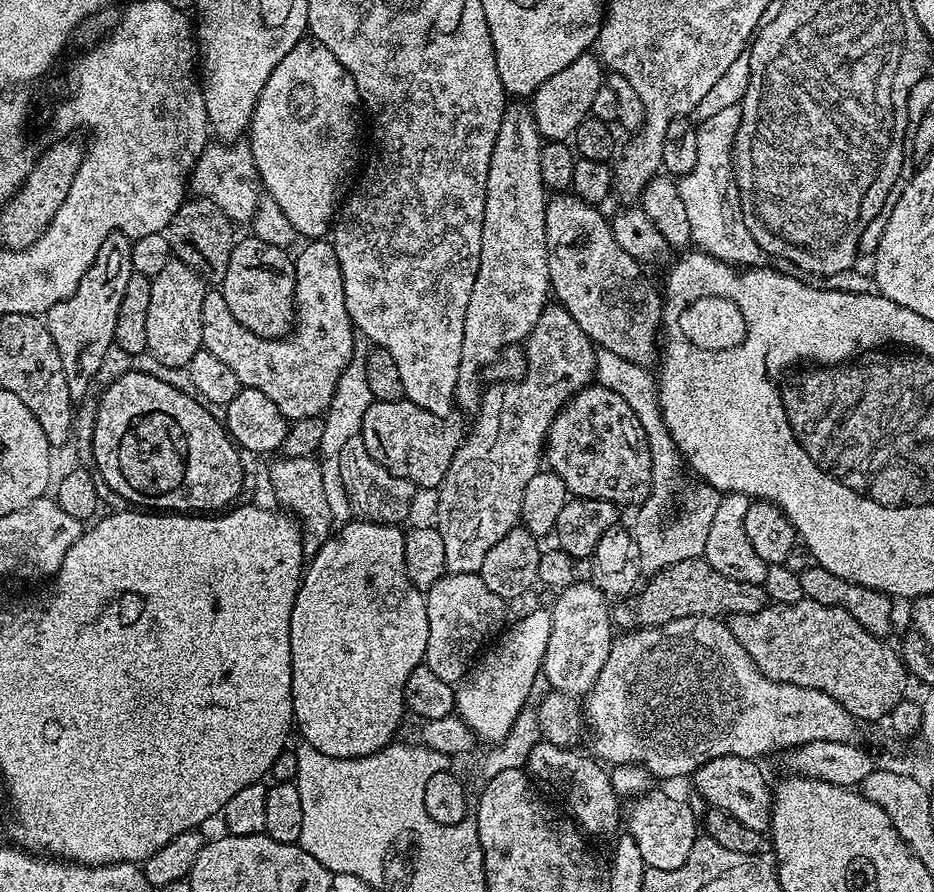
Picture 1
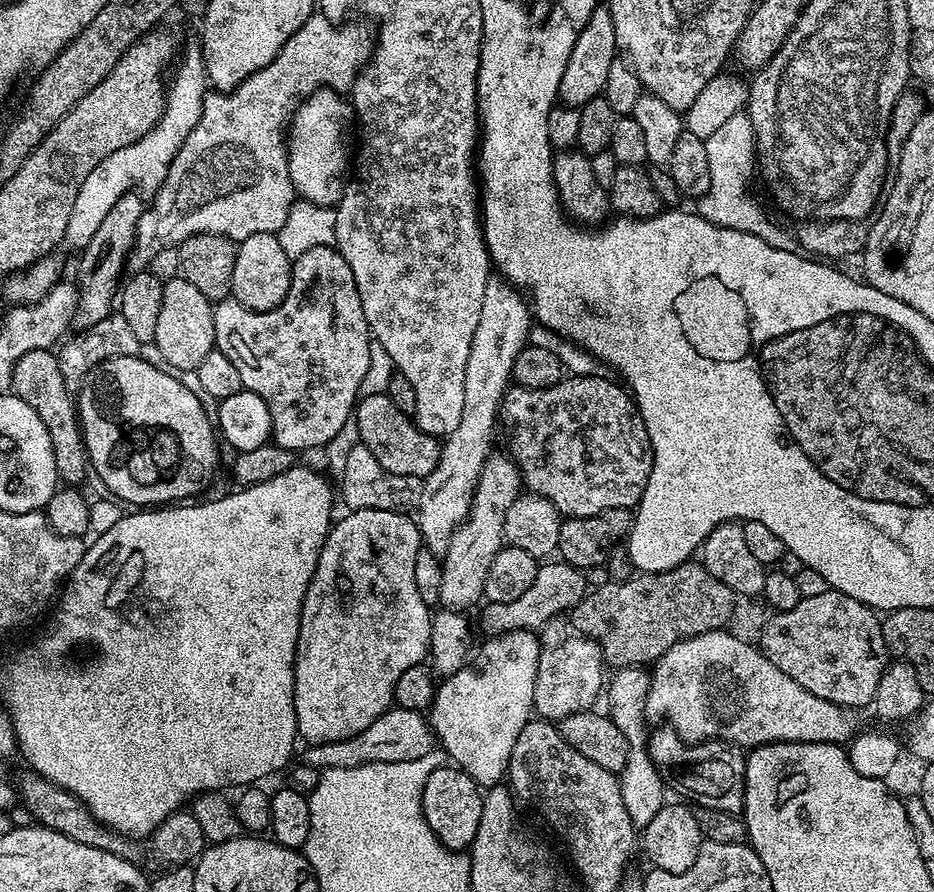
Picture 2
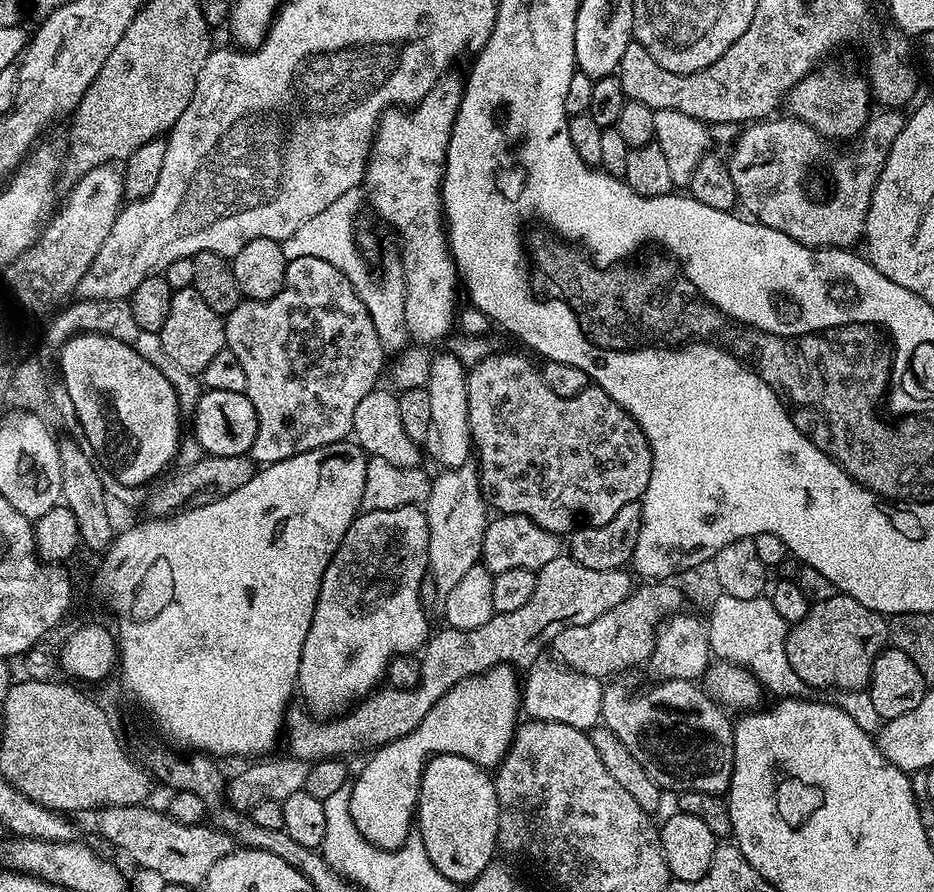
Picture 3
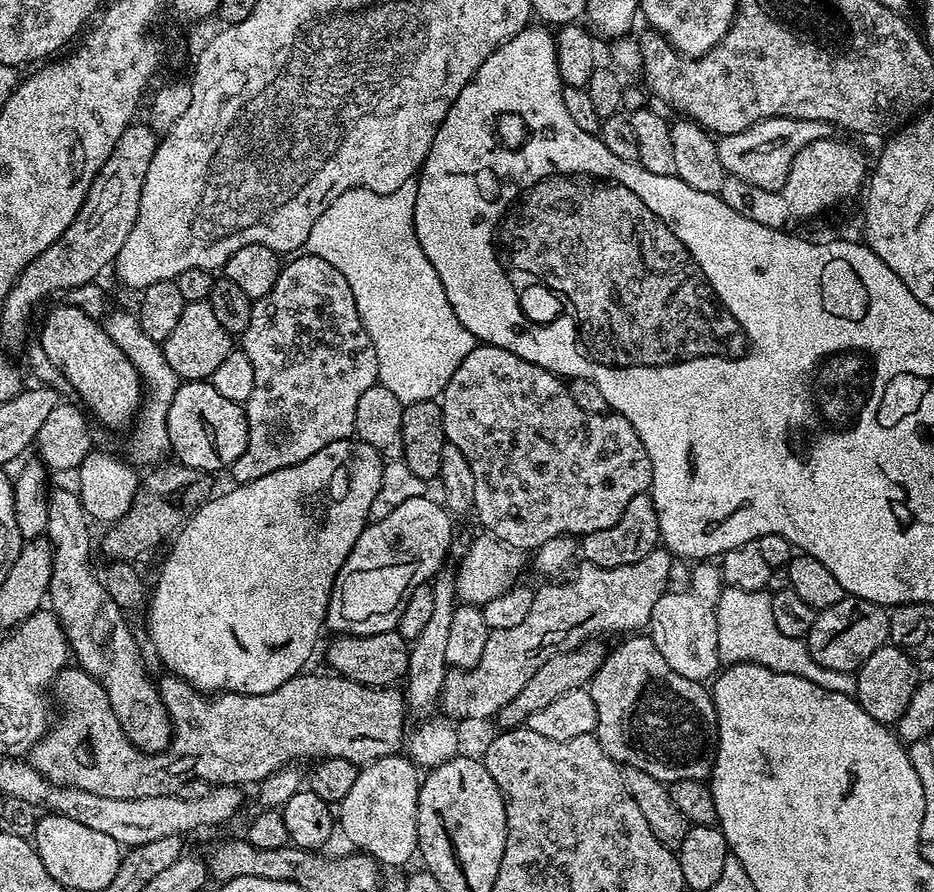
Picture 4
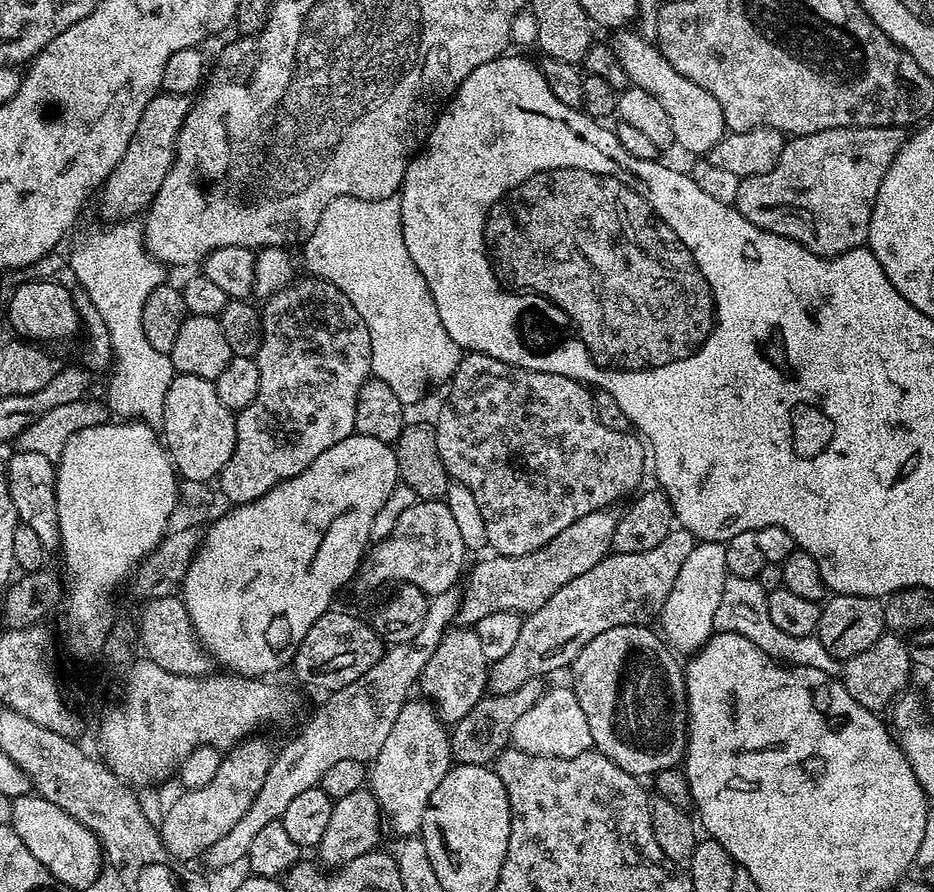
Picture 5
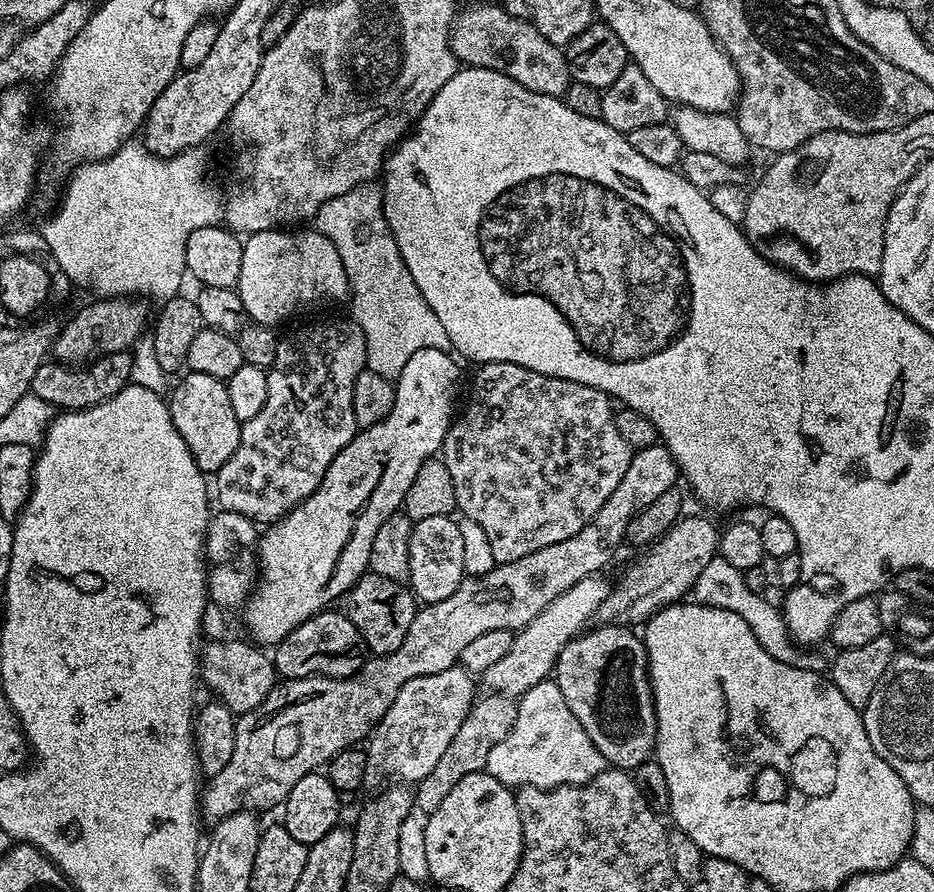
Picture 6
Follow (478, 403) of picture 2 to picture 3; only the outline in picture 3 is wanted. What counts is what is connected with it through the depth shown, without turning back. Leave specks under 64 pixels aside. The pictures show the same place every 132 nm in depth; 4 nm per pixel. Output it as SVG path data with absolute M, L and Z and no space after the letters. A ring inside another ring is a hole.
M469 462L457 468L439 473L433 479L432 489L422 507L428 523L428 567L430 579L436 587L437 597L443 598L458 586L466 570L481 563L482 542L490 519L489 509L480 492L480 474L475 463Z

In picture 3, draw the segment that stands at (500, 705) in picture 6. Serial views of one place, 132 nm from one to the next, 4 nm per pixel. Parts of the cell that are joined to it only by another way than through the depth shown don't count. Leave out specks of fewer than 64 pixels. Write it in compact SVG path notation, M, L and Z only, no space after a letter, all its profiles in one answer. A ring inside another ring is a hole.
M644 582L644 585L633 587L632 593L618 606L610 606L606 614L598 614L594 622L582 626L566 626L558 638L550 645L555 659L568 668L582 674L597 678L616 678L619 672L632 668L635 664L644 664L652 657L655 650L656 632L668 617L681 611L680 603L686 596L672 582ZM608 676L608 677L604 677Z

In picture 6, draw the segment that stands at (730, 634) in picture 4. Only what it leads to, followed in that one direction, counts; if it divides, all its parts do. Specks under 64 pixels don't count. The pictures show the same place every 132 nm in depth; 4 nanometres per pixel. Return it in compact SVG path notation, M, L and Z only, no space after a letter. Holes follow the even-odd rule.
M720 555L713 556L708 565L698 574L694 585L694 600L697 604L730 610L734 614L738 614L738 618L742 618L742 622L746 622L746 626L750 626L750 630L754 630L754 638L758 638L758 642L762 642L762 650L766 650L766 654L770 654L770 658L778 658L778 662L786 662L796 668L823 669L822 657L811 656L808 652L799 652L796 649L797 641L788 631L788 622L782 615L781 609L770 606L770 602L766 602L763 594L750 590L750 586L746 586L744 573L734 566L730 566L730 562L726 562Z

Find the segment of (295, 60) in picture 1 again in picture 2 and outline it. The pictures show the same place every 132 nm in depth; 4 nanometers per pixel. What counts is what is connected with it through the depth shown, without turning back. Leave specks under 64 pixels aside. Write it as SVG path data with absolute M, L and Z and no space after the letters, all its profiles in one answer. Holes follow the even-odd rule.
M319 88L296 105L286 129L286 143L290 178L299 199L309 200L323 208L339 204L350 179L357 124L356 109L341 93L330 88Z

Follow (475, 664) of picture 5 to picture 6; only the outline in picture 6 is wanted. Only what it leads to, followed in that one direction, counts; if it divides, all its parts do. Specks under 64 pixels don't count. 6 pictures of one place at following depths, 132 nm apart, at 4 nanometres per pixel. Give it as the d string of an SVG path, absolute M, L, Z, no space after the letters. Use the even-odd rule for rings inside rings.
M463 666L442 670L438 674L426 674L422 678L410 678L392 699L390 710L372 729L370 741L376 748L388 748L393 756L392 764L404 780L419 782L438 766L438 758L446 754L450 738L458 734L458 726L466 718L477 699L473 673Z

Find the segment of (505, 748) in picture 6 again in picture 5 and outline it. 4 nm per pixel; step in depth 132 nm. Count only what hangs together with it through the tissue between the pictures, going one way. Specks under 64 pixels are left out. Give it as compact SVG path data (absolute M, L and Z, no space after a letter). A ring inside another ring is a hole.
M568 686L549 687L543 692L538 702L534 702L534 706L530 706L530 710L518 718L512 731L511 743L526 754L550 758L574 758L583 752L593 751L594 748L586 714L582 711L582 706L578 706L576 693Z

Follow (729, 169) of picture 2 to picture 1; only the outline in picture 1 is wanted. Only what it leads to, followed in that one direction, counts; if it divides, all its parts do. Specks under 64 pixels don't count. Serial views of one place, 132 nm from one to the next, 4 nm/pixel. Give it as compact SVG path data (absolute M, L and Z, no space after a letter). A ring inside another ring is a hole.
M739 104L723 108L719 114L699 121L696 129L698 159L694 162L694 170L679 177L678 183L682 203L686 205L686 218L690 221L691 243L715 260L746 269L763 265L766 257L758 242L754 242L754 234L750 234L744 221L732 165L732 147L741 122Z

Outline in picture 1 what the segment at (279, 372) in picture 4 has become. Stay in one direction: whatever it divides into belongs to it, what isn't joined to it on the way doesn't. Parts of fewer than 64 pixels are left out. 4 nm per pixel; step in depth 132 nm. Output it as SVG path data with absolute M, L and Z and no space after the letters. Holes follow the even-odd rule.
M312 238L305 244L308 245L306 245L300 253L295 253L294 256L296 266L296 322L286 338L267 340L258 334L254 334L250 330L246 330L246 326L242 326L242 322L238 322L238 318L234 318L234 314L230 314L230 306L226 306L226 298L224 297L223 291L205 291L204 301L202 302L202 346L210 354L215 354L222 362L226 362L226 366L230 366L230 370L234 370L238 382L243 387L262 390L262 394L266 394L266 398L270 398L270 402L274 402L274 406L278 406L278 410L282 410L282 414L289 422L295 422L304 418L314 418L315 416L323 417L325 415L325 412L327 412L331 406L331 399L334 398L335 387L338 386L338 380L343 375L343 371L346 370L347 364L352 360L352 351L354 350L355 340L358 337L350 314L346 310L346 290L342 286L342 266L338 266L338 254L334 250L334 246L324 238Z

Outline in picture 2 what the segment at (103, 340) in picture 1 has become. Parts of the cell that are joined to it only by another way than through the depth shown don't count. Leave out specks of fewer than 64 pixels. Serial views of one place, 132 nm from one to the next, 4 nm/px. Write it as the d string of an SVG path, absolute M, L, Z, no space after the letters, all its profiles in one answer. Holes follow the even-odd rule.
M135 190L118 198L118 202L110 206L106 218L102 218L98 230L94 230L94 238L90 238L88 245L79 253L80 280L78 279L76 312L72 315L72 323L76 328L90 329L98 322L102 322L102 318L113 315L114 301L117 299L118 289L126 272L126 261L136 244L136 227L145 207L145 197Z

